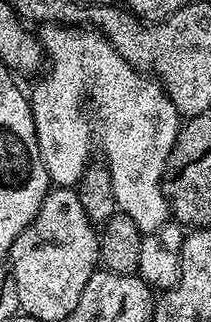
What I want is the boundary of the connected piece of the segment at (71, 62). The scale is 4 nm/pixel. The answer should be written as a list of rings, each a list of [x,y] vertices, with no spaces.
[[[44,24],[39,27],[38,37],[41,46],[44,47],[45,55],[52,58],[52,67],[48,71],[45,69],[43,73],[35,79],[36,87],[30,90],[30,101],[32,103],[32,115],[34,116],[34,124],[36,125],[36,135],[38,136],[38,148],[42,152],[42,160],[46,164],[46,172],[48,173],[49,183],[53,187],[66,186],[75,187],[80,178],[87,169],[92,154],[92,118],[88,115],[88,98],[92,98],[92,102],[96,105],[96,110],[100,113],[100,146],[108,153],[106,163],[110,176],[113,178],[114,196],[116,197],[116,205],[123,213],[130,216],[130,220],[134,220],[134,224],[138,224],[138,228],[143,230],[145,234],[153,234],[158,228],[162,228],[164,223],[169,221],[170,211],[168,209],[168,199],[164,196],[164,172],[168,168],[168,157],[172,155],[172,149],[176,143],[176,138],[180,134],[182,125],[182,115],[177,112],[176,106],[170,100],[170,96],[160,85],[155,77],[149,76],[147,73],[134,69],[131,64],[118,51],[112,47],[110,40],[105,34],[100,33],[95,28],[85,28],[80,24]]]

